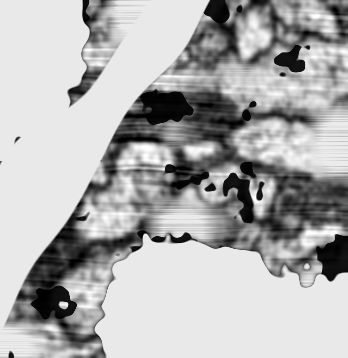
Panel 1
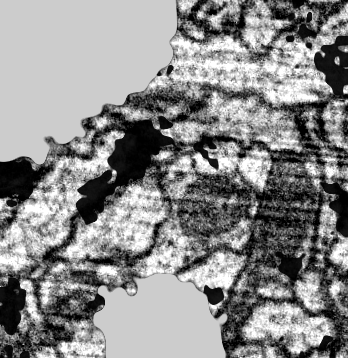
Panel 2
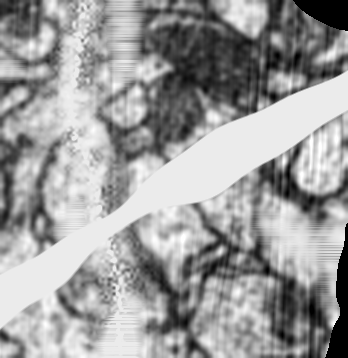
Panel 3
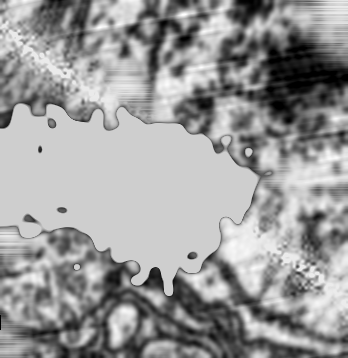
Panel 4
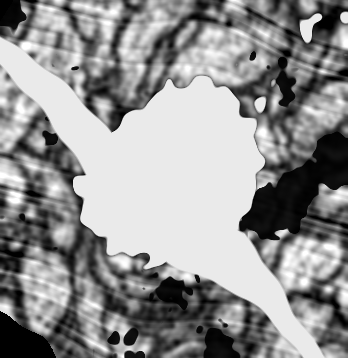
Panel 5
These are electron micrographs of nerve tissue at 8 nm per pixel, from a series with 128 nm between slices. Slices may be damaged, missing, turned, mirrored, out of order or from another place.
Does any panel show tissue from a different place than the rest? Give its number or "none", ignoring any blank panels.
4

